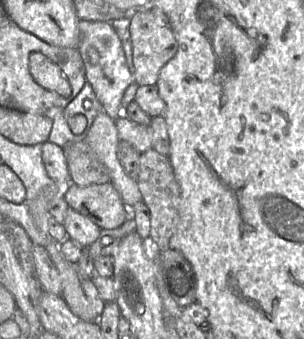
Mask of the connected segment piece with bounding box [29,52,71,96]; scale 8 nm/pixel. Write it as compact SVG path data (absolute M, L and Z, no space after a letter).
M31 52L29 55L29 71L33 79L42 87L56 91L62 96L71 93L67 76L49 58L41 52Z

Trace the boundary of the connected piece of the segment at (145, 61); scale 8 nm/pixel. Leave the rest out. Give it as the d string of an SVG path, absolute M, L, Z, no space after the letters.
M151 6L132 12L130 22L133 51L134 82L141 85L155 85L160 69L176 54L177 41L163 12Z

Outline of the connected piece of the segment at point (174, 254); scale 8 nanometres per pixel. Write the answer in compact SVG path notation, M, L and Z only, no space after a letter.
M166 249L157 256L168 294L184 308L196 301L196 278L190 262L179 251Z

